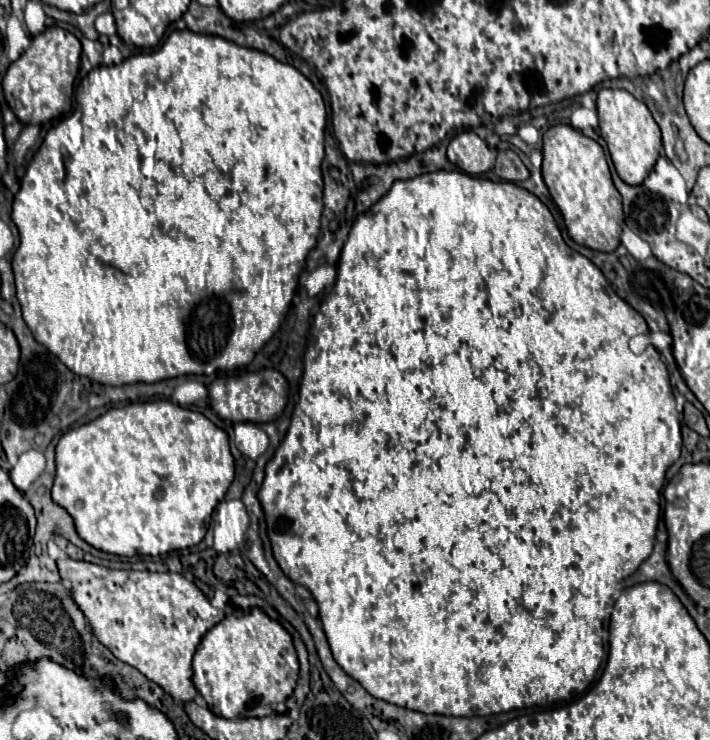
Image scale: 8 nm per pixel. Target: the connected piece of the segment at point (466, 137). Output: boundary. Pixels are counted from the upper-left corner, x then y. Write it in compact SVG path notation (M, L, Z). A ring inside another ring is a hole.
M462 132L448 144L448 160L460 170L478 176L494 166L496 156L480 136L474 132Z

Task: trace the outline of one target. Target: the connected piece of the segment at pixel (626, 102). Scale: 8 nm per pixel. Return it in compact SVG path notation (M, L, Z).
M606 88L598 92L598 118L600 118L600 136L606 140L606 146L612 156L618 176L626 184L632 184L632 186L642 184L644 178L654 168L662 150L660 128L654 122L646 104L636 100L626 90Z

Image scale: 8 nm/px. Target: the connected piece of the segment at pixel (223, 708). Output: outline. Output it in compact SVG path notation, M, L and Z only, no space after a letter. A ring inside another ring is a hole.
M236 610L206 632L194 654L192 672L194 686L216 716L268 716L292 694L298 656L290 634L264 610Z

